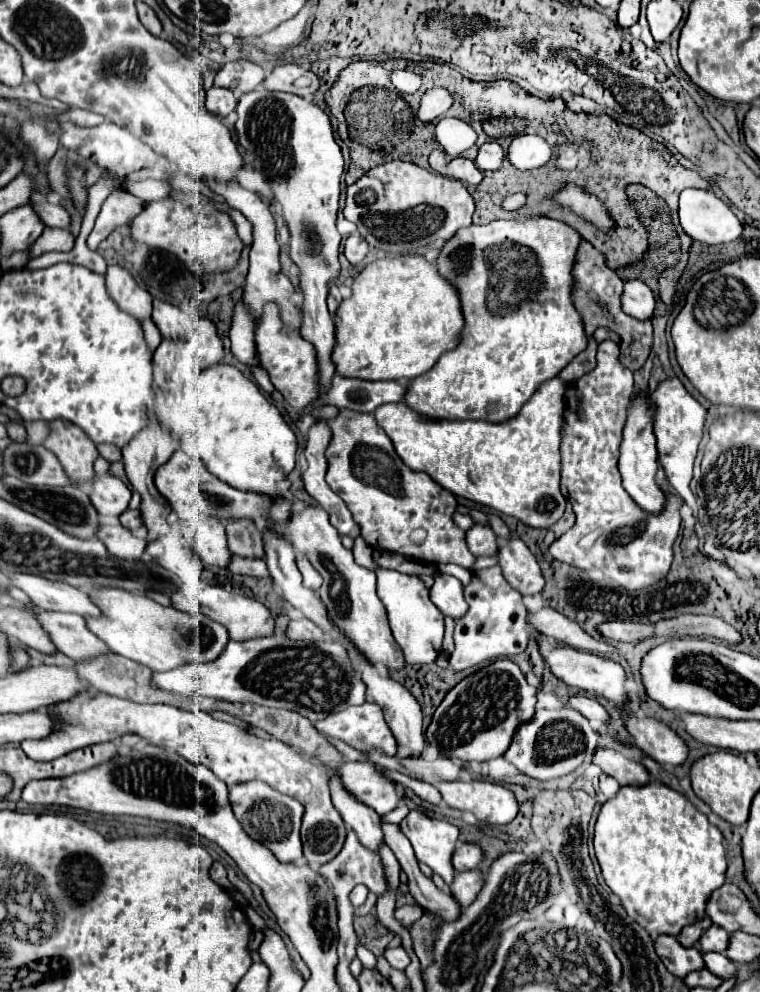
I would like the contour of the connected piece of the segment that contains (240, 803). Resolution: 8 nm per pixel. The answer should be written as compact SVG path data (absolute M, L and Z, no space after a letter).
M252 780L244 784L236 784L230 788L232 810L236 812L236 820L242 824L246 834L256 842L262 842L266 848L274 852L280 862L298 862L302 860L302 842L300 842L300 820L302 820L302 804L286 794L276 792L264 782Z

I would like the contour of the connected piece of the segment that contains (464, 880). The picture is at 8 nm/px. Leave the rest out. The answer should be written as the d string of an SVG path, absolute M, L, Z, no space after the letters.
M466 870L466 872L456 874L454 886L450 886L450 892L452 892L452 894L458 898L458 902L466 908L466 906L470 906L470 904L476 900L476 896L478 896L480 890L482 890L482 886L484 886L484 876L482 876L482 872L478 872L478 870Z

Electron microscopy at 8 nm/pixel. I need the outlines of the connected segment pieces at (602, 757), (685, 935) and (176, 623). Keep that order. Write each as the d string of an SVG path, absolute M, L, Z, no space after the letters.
M598 748L594 764L598 764L604 774L616 778L620 786L644 786L650 782L650 774L642 764L628 760L614 748Z
M696 922L694 926L686 926L686 930L682 930L682 934L678 936L678 940L680 940L682 946L696 946L696 942L700 940L700 936L702 936L704 930L706 930L704 922Z
M90 586L84 588L84 592L102 612L102 616L84 616L88 630L96 634L110 652L136 660L150 670L170 670L188 662L210 662L218 658L228 642L228 634L218 622L206 616L160 606L144 594L104 586Z

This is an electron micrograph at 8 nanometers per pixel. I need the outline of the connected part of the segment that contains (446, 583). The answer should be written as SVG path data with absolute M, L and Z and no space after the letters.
M442 572L434 574L434 584L430 588L430 600L440 608L444 616L450 616L454 620L466 612L462 584L450 574L442 574Z

